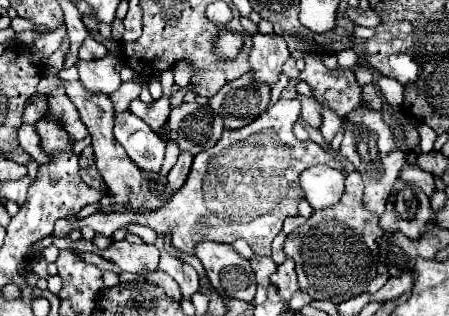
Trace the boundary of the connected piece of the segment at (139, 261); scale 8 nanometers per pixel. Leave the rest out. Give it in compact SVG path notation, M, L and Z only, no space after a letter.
M80 239L76 240L73 246L82 252L93 252L103 256L125 272L139 272L143 268L155 270L157 262L159 262L157 246L149 246L149 244L131 244L127 240L121 240L121 242L113 242L113 246L109 246L109 248L98 249L91 242Z

